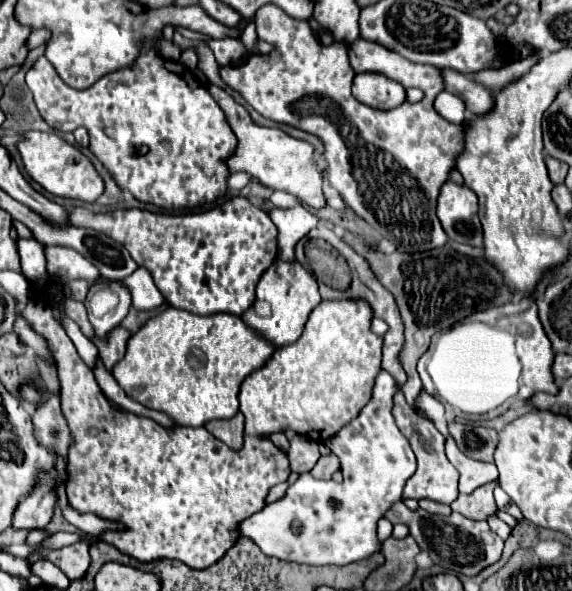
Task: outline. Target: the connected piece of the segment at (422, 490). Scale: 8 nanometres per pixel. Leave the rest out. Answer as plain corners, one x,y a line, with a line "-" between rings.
401,390
395,392
393,398
393,416
395,422
399,426
399,430
407,436
415,456
417,456
417,472
413,474
413,478
407,482
405,490
403,490
403,500
407,498
427,498
433,502
441,502
441,504
451,504
457,498
457,480
459,480
459,472
455,470
455,466
447,460
445,456
445,438
441,436
441,432
435,428
435,424
431,420
421,418
407,402
405,396
401,396

